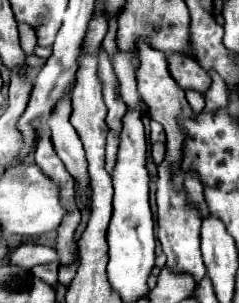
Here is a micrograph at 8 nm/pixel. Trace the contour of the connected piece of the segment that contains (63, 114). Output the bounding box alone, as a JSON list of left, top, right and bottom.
[47,100,89,208]

